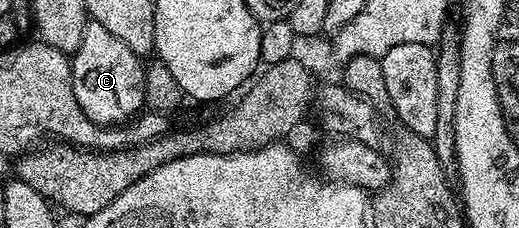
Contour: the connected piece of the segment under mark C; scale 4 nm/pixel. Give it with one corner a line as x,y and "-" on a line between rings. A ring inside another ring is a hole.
90,21
82,33
82,45
71,56
74,97
90,117
102,127
123,125
140,114
144,102
144,67
141,56
134,54
105,26

